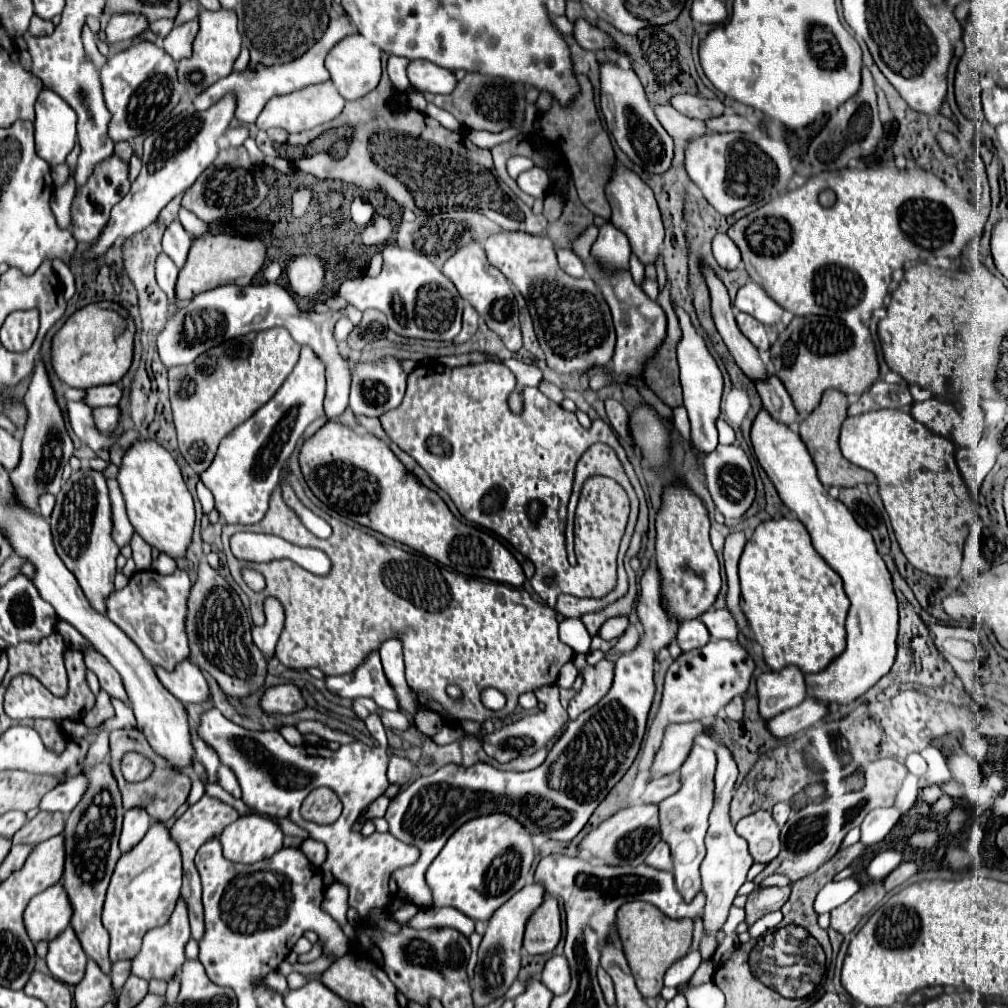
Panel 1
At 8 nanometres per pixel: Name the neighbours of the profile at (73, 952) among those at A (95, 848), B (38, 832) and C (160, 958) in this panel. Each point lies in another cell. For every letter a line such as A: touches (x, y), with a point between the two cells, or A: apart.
A: touches (78, 941)
B: apart
C: apart

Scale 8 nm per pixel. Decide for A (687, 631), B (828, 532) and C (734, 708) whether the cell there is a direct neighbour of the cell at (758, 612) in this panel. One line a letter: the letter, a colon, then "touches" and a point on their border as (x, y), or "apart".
A: apart
B: touches (843, 589)
C: apart

